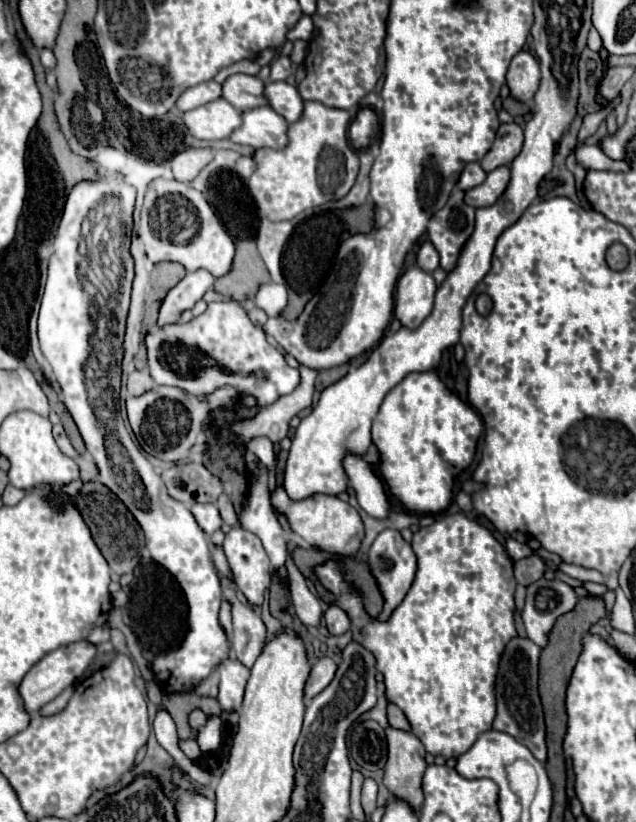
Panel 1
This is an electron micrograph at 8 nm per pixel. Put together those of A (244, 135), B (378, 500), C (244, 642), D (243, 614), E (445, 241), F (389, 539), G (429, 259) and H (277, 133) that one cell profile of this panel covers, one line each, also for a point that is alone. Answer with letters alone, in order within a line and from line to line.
A H
B
C D
E
F
G

